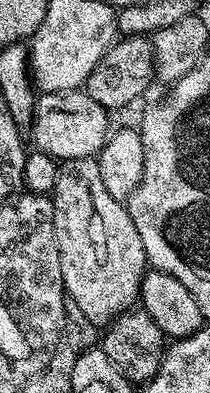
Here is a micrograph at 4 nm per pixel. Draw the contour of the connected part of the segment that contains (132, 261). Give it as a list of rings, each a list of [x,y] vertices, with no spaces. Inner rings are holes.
[[[95,157],[70,158],[61,161],[59,167],[58,180],[50,197],[58,256],[62,260],[64,292],[74,300],[74,304],[78,304],[90,324],[104,328],[137,305],[140,285],[149,269],[148,257],[142,248],[142,236],[138,236],[138,228],[134,228],[134,220],[128,215],[127,205],[114,200],[114,196],[110,196],[110,191],[106,189],[106,184],[102,184],[99,161]]]

